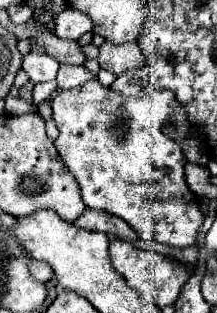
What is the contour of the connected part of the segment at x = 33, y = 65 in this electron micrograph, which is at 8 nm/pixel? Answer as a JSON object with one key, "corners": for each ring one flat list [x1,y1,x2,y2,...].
{"corners":[[36,51,24,55,24,63,22,63,22,69,28,73,30,83,34,83,34,85,56,79,58,67,60,65,56,59,52,59,46,53,36,53]]}

